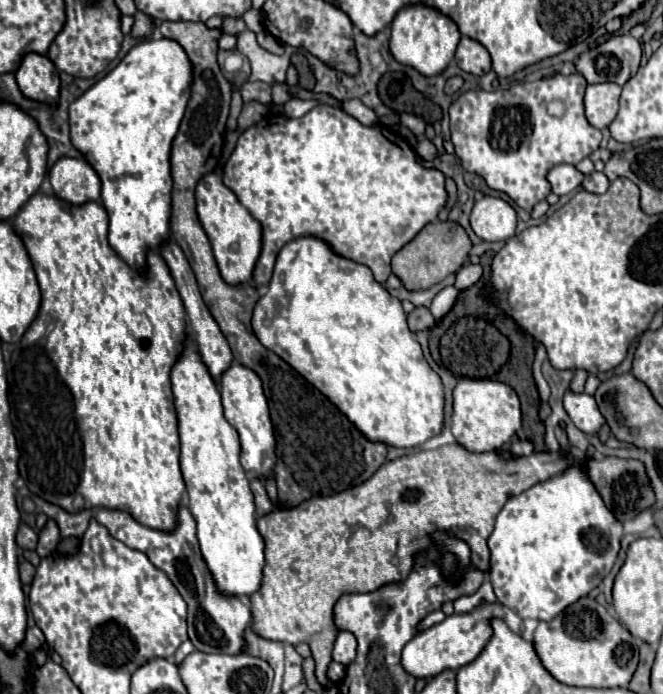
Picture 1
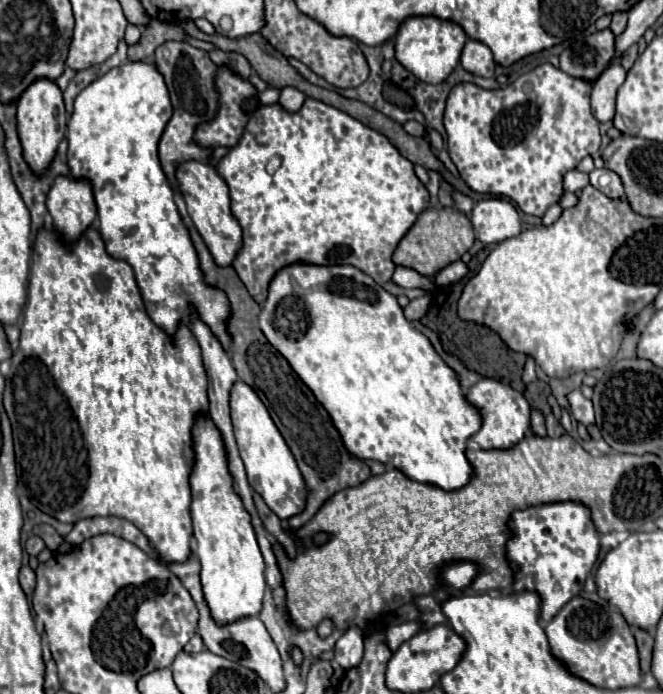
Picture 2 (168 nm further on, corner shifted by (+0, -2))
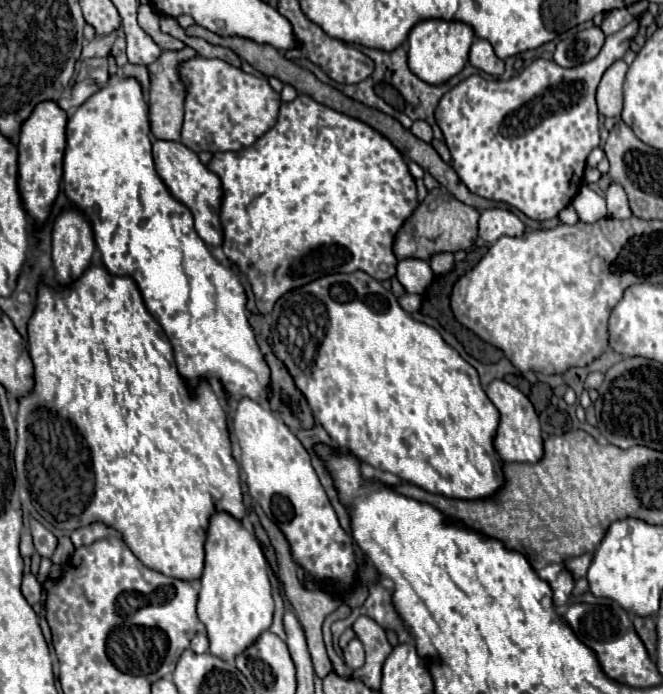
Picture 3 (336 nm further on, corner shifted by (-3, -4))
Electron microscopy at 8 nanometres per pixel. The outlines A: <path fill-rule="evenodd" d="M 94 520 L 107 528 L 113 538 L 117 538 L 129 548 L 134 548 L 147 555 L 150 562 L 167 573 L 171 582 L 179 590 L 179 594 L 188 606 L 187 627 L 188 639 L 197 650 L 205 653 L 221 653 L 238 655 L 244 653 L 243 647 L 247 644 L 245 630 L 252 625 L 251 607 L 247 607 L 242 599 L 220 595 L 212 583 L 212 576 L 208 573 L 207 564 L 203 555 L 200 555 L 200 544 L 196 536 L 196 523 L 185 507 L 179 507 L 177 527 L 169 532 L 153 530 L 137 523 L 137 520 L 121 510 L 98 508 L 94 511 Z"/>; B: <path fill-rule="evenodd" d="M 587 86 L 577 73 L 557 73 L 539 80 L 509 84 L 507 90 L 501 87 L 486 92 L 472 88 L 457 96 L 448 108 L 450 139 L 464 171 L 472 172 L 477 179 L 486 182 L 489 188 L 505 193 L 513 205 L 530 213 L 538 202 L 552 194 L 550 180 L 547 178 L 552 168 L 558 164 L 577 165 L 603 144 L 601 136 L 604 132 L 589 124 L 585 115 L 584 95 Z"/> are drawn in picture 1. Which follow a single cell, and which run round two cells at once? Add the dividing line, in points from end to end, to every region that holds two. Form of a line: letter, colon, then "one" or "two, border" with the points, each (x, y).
A: one
B: one

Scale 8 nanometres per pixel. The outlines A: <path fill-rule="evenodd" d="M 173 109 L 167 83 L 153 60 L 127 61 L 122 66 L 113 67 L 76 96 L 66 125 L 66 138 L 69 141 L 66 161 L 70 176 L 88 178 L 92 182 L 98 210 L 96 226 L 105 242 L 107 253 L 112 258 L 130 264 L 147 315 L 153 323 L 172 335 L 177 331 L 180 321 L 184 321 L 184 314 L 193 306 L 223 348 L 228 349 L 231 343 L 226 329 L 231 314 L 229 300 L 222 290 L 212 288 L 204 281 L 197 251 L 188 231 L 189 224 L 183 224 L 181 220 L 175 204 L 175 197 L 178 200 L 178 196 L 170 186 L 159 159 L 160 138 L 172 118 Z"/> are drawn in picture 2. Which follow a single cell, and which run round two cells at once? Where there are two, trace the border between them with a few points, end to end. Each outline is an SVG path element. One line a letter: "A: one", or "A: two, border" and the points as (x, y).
A: one

